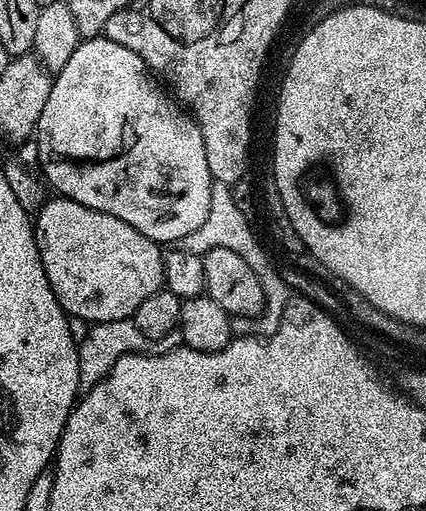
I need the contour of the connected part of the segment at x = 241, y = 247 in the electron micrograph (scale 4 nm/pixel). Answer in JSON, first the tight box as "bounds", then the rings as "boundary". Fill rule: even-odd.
{"bounds":[182,181,290,335],"boundary":[[[213,181],[210,191],[210,212],[202,222],[202,227],[198,227],[198,231],[190,231],[190,235],[184,237],[182,245],[192,253],[201,255],[209,253],[214,247],[227,247],[229,251],[242,255],[242,259],[246,259],[246,263],[250,263],[250,267],[254,267],[264,288],[264,312],[256,317],[235,318],[232,322],[232,332],[236,335],[267,335],[278,331],[278,327],[282,323],[282,311],[290,300],[288,285],[276,274],[275,267],[268,262],[268,257],[264,254],[265,246],[262,244],[257,230],[253,228],[252,223],[247,221],[246,215],[238,209],[235,195],[229,186],[222,184],[221,181]]]}

